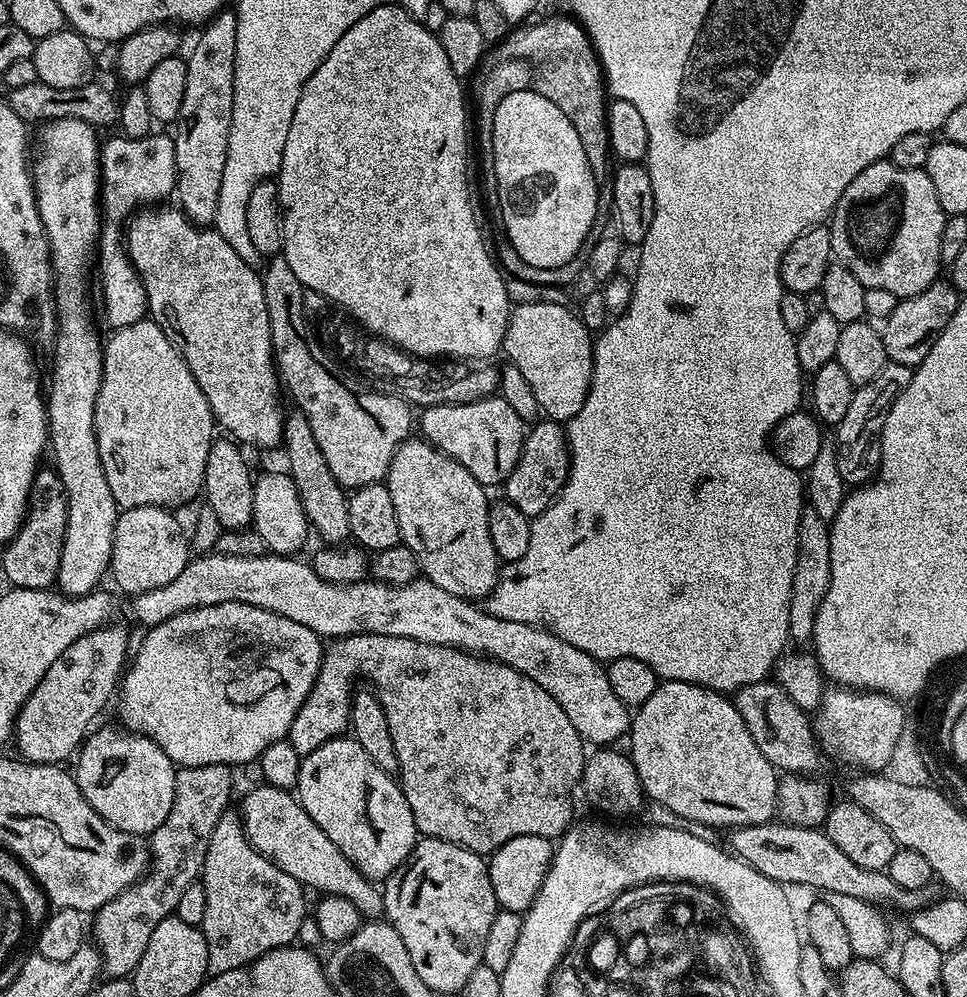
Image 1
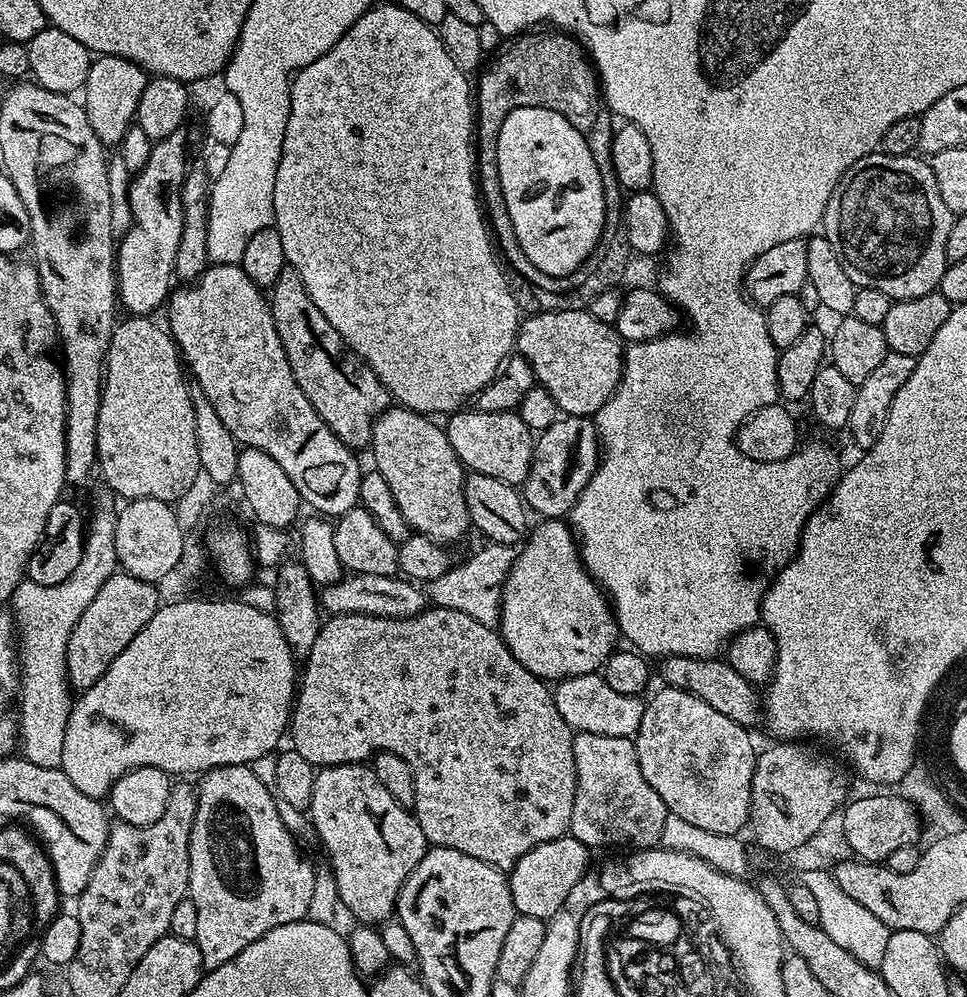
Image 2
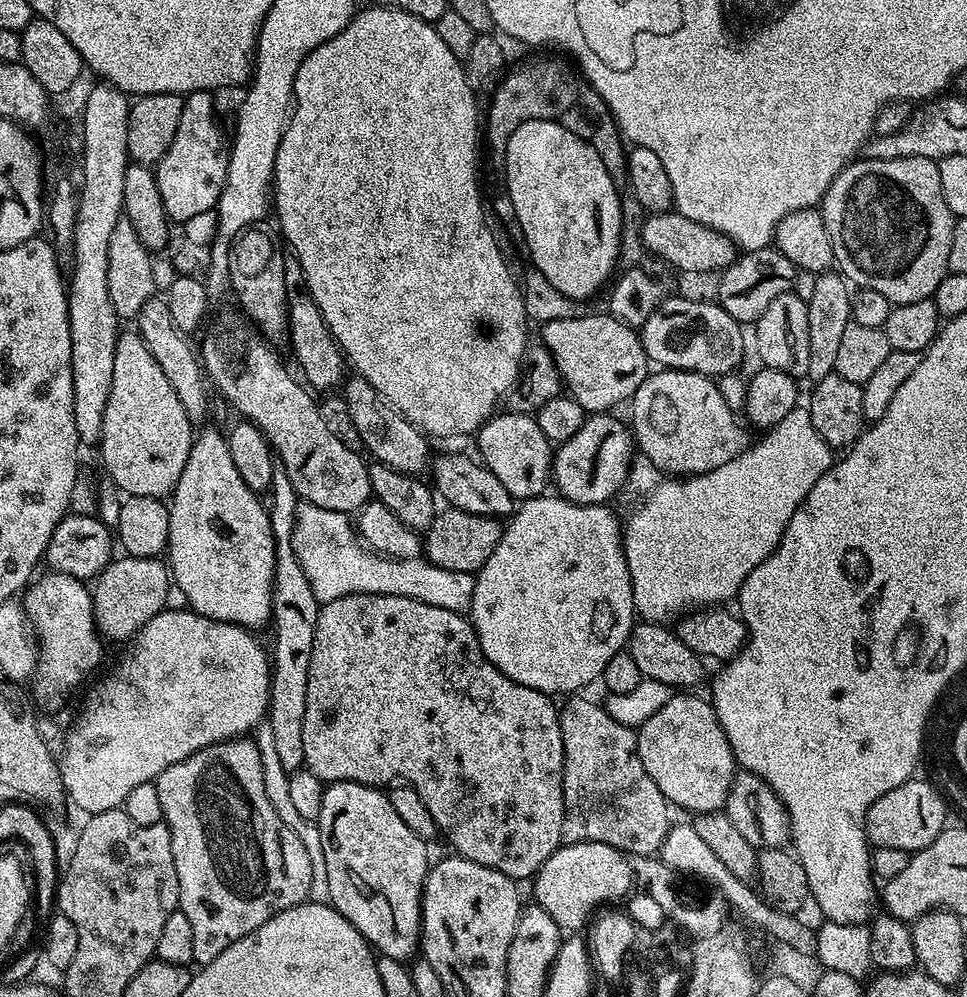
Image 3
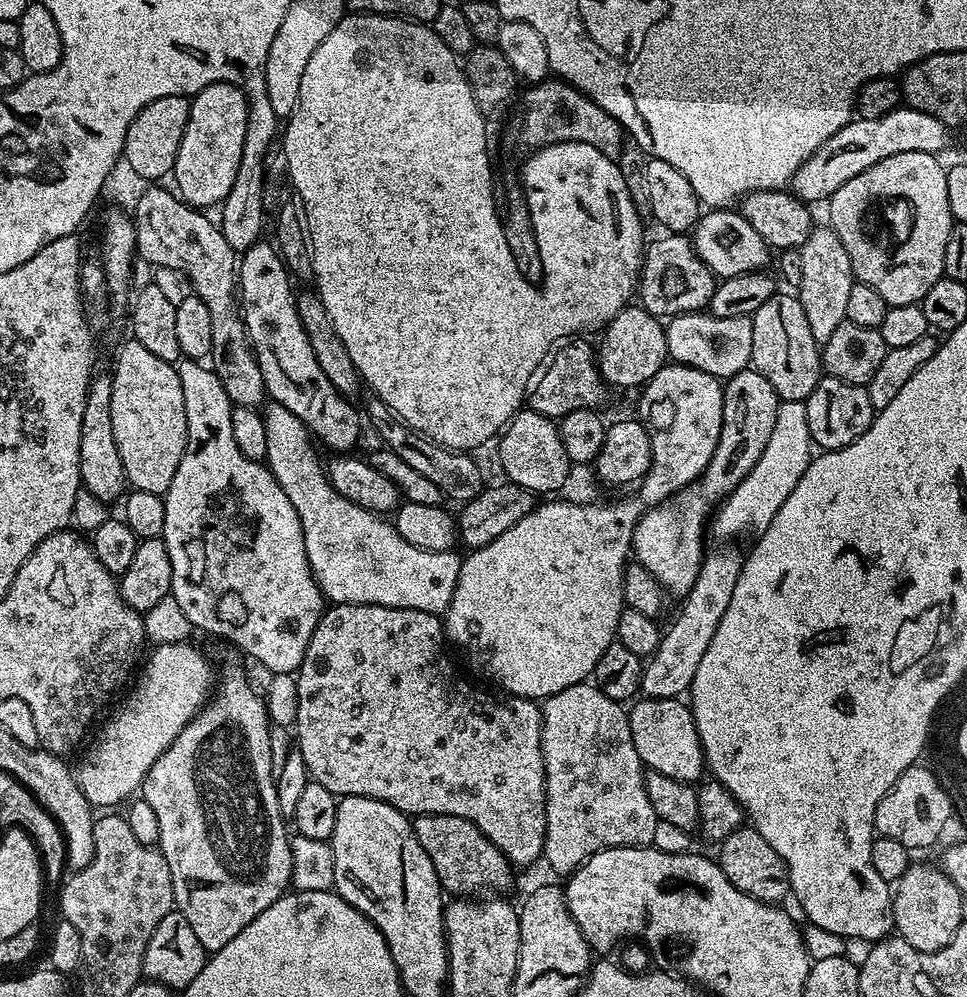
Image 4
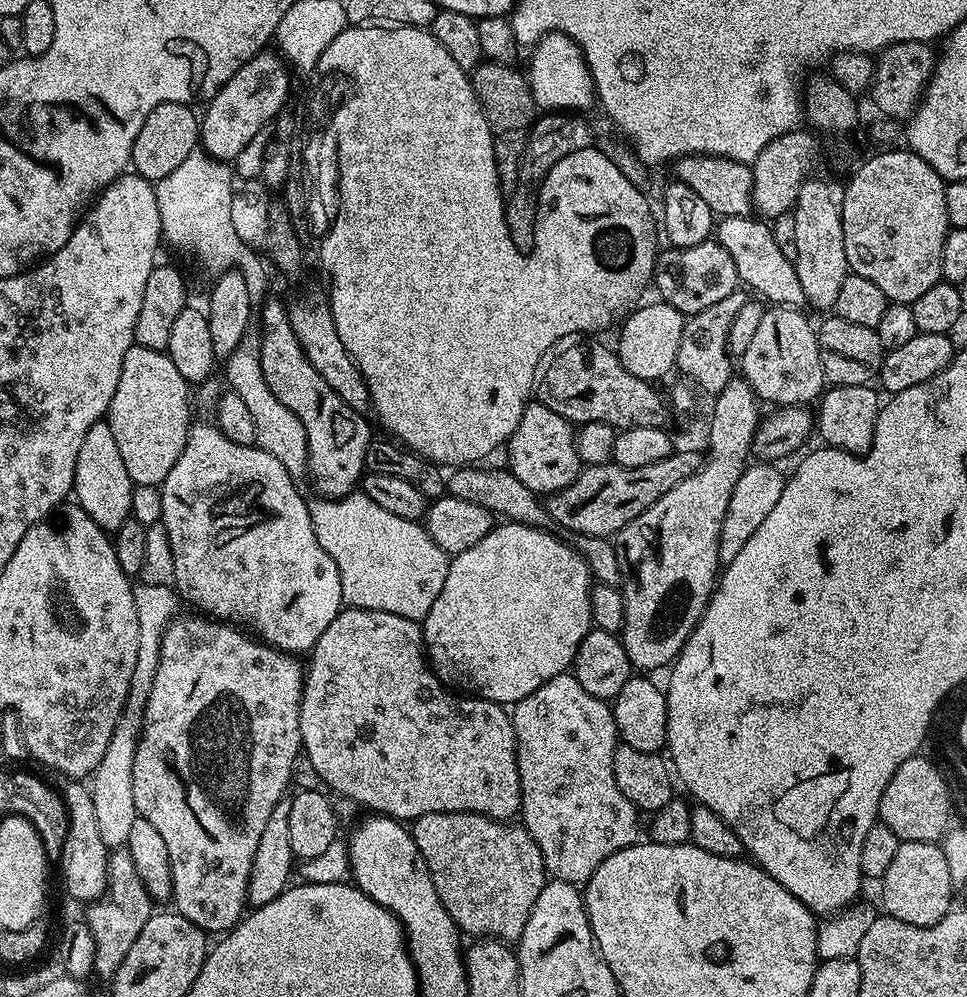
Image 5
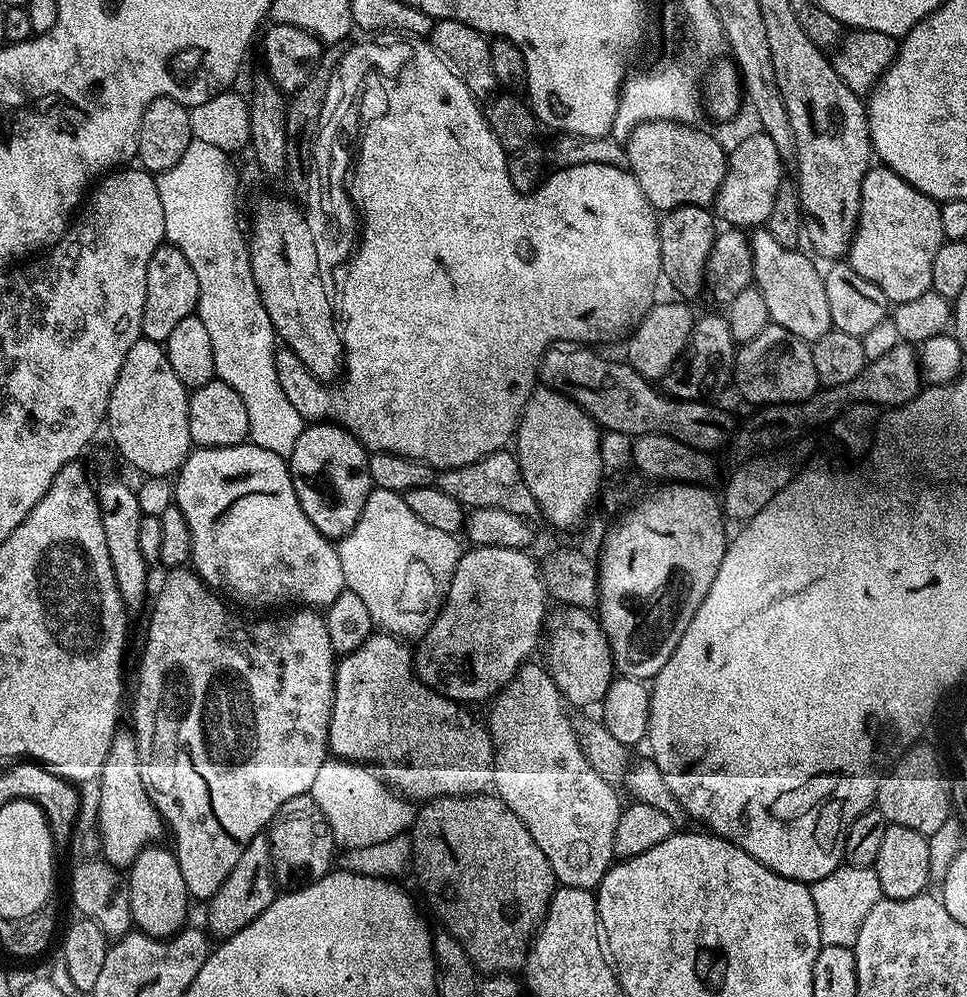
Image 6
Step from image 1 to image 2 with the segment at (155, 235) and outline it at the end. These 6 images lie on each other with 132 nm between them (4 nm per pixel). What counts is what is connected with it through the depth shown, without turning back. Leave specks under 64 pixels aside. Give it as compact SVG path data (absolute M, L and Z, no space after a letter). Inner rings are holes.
M235 264L211 265L195 282L189 283L187 286L177 287L169 295L166 301L167 312L167 331L176 341L177 349L191 379L198 386L202 386L206 398L210 398L210 406L214 406L218 418L222 418L226 430L230 430L230 434L234 434L237 444L246 448L266 450L266 454L270 454L270 458L274 458L274 462L278 462L278 466L282 466L286 478L290 478L290 482L294 482L294 490L298 490L301 501L307 507L309 504L316 511L313 513L324 518L338 518L350 511L351 508L357 507L360 498L358 486L362 475L362 467L360 468L359 462L356 461L357 453L348 445L343 444L330 430L330 426L326 426L326 422L322 422L322 418L318 418L318 410L314 410L314 406L310 406L310 398L306 398L306 394L302 394L302 386L298 386L298 382L294 382L294 370L290 370L290 362L286 362L286 350L282 350L282 338L278 338L278 330L274 330L274 318L272 317L272 305L269 297L244 272L244 269Z

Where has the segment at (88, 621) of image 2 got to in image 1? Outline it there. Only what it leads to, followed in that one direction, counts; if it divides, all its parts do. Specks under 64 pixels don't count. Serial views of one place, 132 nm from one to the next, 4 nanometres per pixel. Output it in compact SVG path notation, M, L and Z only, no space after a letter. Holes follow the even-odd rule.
M116 622L66 646L18 714L14 729L14 745L20 751L17 753L30 764L63 765L64 759L83 745L86 733L93 727L92 719L107 706L111 696L113 699L117 695L129 656L128 632Z

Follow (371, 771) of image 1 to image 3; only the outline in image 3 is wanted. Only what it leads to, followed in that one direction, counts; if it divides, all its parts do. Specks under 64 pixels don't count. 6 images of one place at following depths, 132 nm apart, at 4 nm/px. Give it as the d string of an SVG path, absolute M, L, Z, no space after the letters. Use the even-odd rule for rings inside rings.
M328 784L324 790L318 825L332 907L339 910L368 939L380 956L411 961L420 952L420 899L430 867L429 845L418 834L414 834L414 830L410 830L402 818L398 818L387 795L379 787L370 784Z

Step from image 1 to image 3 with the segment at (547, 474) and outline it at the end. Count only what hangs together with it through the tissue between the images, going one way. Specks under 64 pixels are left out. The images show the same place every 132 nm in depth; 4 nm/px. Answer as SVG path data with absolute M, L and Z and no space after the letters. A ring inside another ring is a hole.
M592 414L582 422L578 434L555 449L551 483L564 499L575 504L608 504L611 496L620 496L628 481L634 459L634 437L629 425L616 414Z

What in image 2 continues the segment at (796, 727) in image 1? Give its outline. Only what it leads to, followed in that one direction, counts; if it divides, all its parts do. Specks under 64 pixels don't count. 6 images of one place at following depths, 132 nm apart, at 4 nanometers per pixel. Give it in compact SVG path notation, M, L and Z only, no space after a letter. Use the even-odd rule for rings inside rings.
M665 656L659 661L660 676L663 683L670 688L686 690L714 706L714 710L726 714L734 722L738 722L743 728L751 729L752 724L761 723L762 720L762 696L757 685L746 682L738 670L728 665L727 659L713 658L686 658L685 656Z

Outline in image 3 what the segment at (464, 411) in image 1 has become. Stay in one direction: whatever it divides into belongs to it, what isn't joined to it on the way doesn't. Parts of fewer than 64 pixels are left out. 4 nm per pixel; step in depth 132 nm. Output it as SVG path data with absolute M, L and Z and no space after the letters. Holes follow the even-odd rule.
M501 411L502 414L492 415L475 433L476 448L479 459L510 490L513 501L532 500L535 496L545 495L552 479L552 458L554 445L538 430L535 415L523 412Z

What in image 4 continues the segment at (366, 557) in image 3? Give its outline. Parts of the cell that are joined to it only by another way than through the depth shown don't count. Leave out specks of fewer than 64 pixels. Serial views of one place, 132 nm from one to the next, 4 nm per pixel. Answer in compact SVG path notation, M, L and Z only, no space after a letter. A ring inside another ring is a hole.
M265 403L262 408L266 430L266 463L274 474L278 486L286 490L286 498L298 510L298 522L302 524L306 558L314 574L316 584L324 594L325 601L332 604L377 604L391 608L413 608L423 612L443 614L454 598L454 586L462 563L455 551L431 552L410 546L402 534L398 534L395 523L383 515L366 510L350 502L328 481L325 465L316 457L317 445L308 428L286 406Z

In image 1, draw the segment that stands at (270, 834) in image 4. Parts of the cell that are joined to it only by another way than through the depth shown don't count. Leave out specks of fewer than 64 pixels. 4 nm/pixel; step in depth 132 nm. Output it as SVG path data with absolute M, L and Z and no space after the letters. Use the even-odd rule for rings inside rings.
M235 811L224 812L218 826L214 826L214 834L210 838L210 850L206 850L202 883L206 890L206 918L202 931L208 951L209 977L226 974L226 970L238 970L262 958L262 954L270 950L289 947L297 939L299 927L306 917L304 911L306 889L294 878L290 878L286 870L282 870L272 860L267 860L249 842L243 819Z

